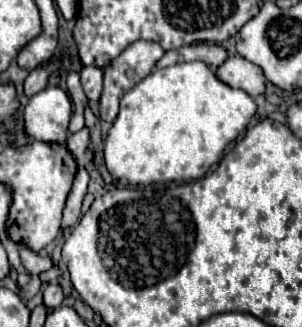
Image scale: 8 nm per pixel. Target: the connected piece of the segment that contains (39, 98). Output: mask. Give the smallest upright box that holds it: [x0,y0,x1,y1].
[23,87,71,143]

